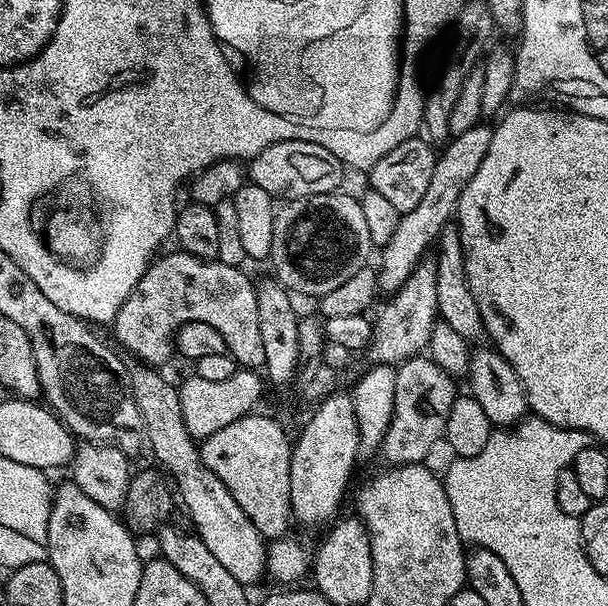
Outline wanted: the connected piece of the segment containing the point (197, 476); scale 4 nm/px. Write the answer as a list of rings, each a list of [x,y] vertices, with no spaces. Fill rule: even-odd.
[[[139,365],[136,371],[130,372],[133,397],[143,418],[146,446],[151,446],[160,468],[166,470],[177,488],[177,495],[183,498],[187,511],[191,514],[190,526],[201,541],[205,541],[209,553],[221,561],[221,566],[237,581],[244,585],[252,585],[259,578],[264,578],[267,570],[267,549],[263,534],[245,517],[245,509],[233,501],[233,493],[225,489],[225,485],[203,460],[200,444],[185,429],[185,419],[181,417],[181,401],[179,388],[170,383],[154,366]]]

